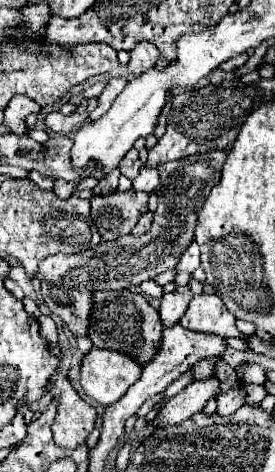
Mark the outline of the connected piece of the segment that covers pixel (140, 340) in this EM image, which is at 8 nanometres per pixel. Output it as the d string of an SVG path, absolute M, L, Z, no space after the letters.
M96 291L94 293L94 309L90 315L90 331L94 347L120 351L140 365L146 365L150 357L154 357L154 349L158 349L162 341L162 321L158 311L138 293L130 291Z

